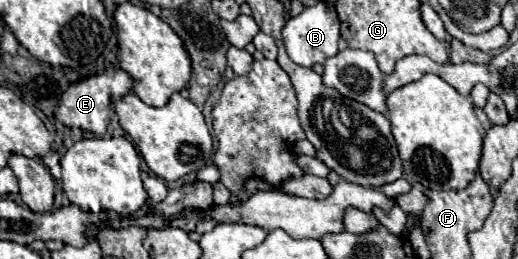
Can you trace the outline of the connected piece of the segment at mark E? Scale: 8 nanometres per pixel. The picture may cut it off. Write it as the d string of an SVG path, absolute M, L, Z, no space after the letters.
M118 67L106 68L101 73L86 77L78 83L72 83L60 101L60 107L56 111L56 119L62 121L66 127L78 127L82 131L90 131L94 135L104 135L106 127L110 123L110 117L114 115L114 103L116 99L124 97L132 91L132 77Z

